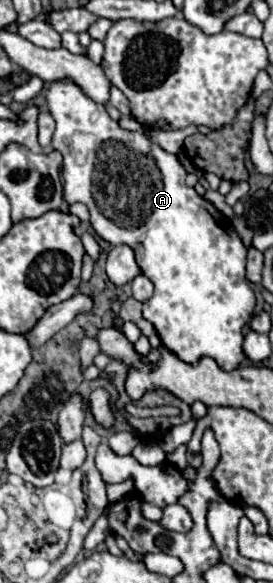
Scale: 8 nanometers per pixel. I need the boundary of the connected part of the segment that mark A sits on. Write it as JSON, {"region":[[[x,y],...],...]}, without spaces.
{"region":[[[53,82],[47,86],[47,110],[51,112],[51,116],[55,118],[55,132],[53,132],[53,140],[51,140],[51,148],[61,152],[63,154],[63,178],[65,178],[65,184],[63,184],[63,196],[69,204],[73,202],[83,202],[87,208],[89,208],[89,214],[91,214],[91,226],[93,230],[97,232],[97,236],[101,236],[103,240],[107,240],[111,246],[119,246],[119,244],[125,244],[129,246],[133,252],[135,252],[135,260],[141,268],[141,274],[147,276],[153,284],[155,284],[155,294],[151,296],[151,300],[147,300],[143,304],[143,316],[155,326],[159,338],[161,338],[161,344],[173,352],[175,356],[179,356],[183,362],[195,366],[201,358],[209,356],[213,358],[221,370],[235,370],[239,368],[239,364],[245,360],[245,354],[241,350],[241,344],[243,344],[243,326],[249,324],[251,316],[253,316],[253,310],[255,310],[255,294],[253,290],[249,288],[249,282],[245,278],[245,256],[247,256],[247,248],[245,244],[241,242],[239,234],[235,232],[233,224],[229,218],[225,218],[211,202],[207,202],[203,196],[199,196],[193,188],[185,186],[185,168],[179,164],[177,156],[175,154],[169,154],[165,152],[161,146],[157,146],[155,142],[151,142],[151,138],[147,138],[147,134],[143,132],[129,132],[129,130],[123,130],[119,128],[119,124],[105,112],[105,106],[103,104],[97,104],[93,102],[91,98],[87,98],[79,86],[75,86],[73,82]]]}

